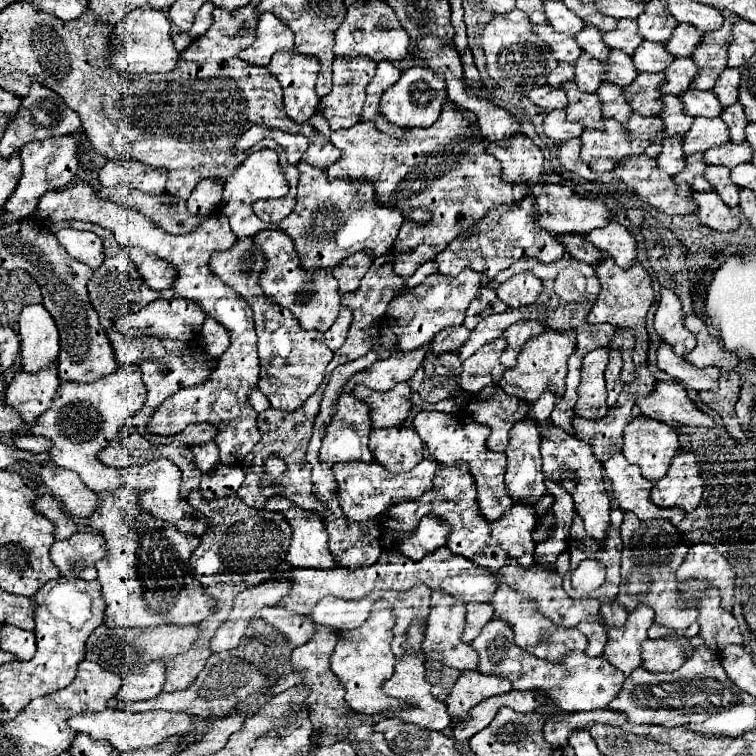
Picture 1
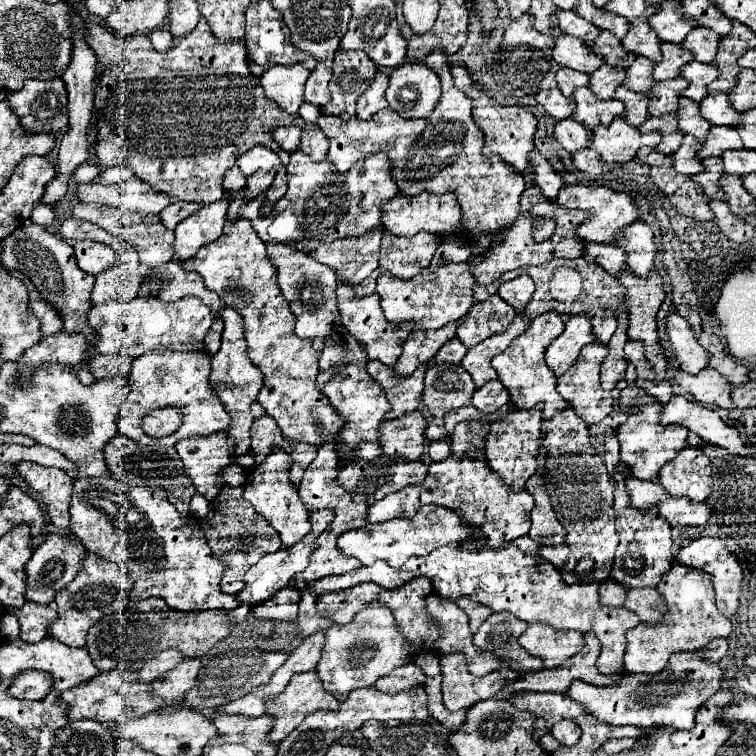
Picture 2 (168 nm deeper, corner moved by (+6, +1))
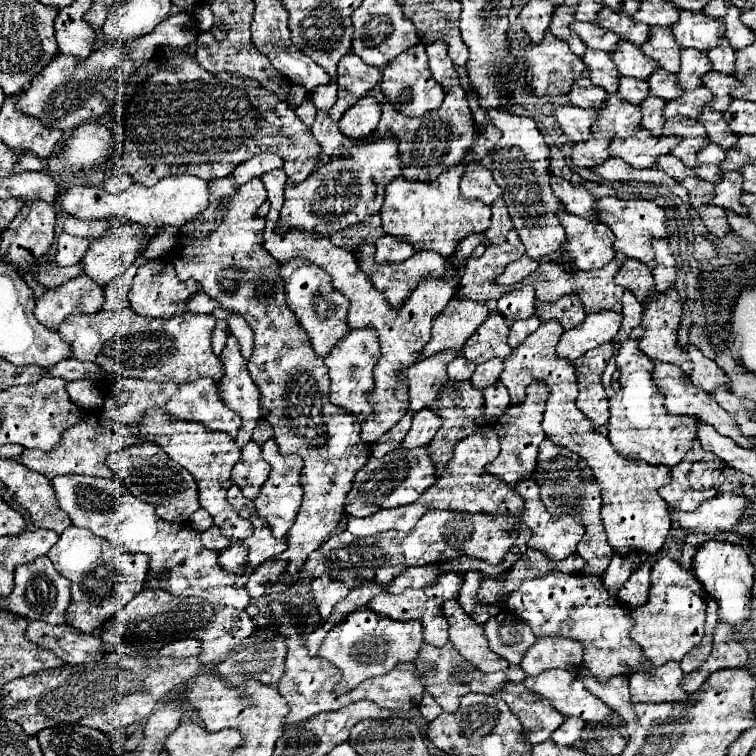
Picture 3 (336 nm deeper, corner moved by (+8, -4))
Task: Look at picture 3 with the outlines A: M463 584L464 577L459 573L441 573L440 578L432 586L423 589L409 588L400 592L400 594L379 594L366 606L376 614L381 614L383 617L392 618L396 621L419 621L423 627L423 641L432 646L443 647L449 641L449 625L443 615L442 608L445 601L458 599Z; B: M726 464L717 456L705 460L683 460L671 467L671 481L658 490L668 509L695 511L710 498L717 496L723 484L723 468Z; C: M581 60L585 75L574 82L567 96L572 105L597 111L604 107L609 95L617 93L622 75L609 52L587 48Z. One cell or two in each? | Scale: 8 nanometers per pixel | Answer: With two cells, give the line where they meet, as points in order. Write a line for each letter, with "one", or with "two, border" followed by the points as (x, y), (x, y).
A: one
B: one
C: two, border (585, 74), (595, 85), (604, 88), (610, 94)

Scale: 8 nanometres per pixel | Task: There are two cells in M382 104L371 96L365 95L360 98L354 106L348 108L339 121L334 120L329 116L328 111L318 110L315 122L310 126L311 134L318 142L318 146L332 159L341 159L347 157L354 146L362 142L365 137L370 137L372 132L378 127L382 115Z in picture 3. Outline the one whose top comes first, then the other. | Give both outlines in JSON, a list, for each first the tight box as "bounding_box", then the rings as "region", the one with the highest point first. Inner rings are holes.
[{"bounding_box":[337,95,382,139],"region":[[[365,95],[354,106],[348,108],[337,124],[343,136],[350,139],[370,137],[378,127],[382,115],[382,104],[371,96]]]},{"bounding_box":[310,110,362,159],"region":[[[318,110],[310,131],[321,150],[332,159],[347,157],[352,148],[362,142],[362,139],[356,140],[343,136],[337,122],[334,122],[328,111],[324,110]]]}]

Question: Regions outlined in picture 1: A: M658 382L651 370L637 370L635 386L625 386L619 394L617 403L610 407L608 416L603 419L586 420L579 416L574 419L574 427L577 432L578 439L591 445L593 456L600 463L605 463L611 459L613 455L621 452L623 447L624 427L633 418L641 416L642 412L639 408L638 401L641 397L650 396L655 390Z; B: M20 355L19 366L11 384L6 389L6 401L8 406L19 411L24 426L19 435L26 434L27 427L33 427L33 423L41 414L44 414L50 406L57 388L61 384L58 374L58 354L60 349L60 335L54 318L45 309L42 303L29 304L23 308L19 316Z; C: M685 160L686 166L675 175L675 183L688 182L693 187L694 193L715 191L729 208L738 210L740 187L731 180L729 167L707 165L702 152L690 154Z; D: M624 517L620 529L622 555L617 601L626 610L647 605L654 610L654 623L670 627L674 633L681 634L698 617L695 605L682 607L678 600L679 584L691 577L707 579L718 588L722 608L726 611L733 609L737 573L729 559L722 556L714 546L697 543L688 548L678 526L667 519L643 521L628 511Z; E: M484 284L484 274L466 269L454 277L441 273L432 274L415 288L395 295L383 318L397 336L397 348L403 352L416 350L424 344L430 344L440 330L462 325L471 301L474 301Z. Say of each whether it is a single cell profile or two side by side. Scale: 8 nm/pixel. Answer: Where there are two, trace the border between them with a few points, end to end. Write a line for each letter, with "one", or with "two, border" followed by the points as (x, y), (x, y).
A: one
B: two, border (57, 359), (53, 359), (37, 372), (29, 372), (19, 366)
C: two, border (707, 165), (703, 174), (714, 190)
D: two, border (688, 548), (675, 572), (678, 584)
E: one

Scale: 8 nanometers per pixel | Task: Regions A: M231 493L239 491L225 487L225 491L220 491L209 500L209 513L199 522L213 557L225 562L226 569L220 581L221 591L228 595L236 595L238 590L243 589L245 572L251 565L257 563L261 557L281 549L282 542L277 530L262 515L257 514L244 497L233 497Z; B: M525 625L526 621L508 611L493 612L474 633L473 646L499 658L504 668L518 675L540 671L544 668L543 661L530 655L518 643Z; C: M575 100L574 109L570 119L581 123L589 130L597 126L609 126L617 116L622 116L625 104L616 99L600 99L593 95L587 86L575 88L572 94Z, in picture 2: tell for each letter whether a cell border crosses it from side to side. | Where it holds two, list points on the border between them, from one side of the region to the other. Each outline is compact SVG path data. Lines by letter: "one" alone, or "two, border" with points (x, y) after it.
A: one
B: one
C: one

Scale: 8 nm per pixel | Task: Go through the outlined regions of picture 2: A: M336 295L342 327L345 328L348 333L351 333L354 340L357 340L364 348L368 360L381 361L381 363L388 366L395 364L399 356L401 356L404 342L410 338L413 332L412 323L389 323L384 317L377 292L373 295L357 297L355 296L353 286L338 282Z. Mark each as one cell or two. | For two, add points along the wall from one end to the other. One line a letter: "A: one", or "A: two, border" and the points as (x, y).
A: one

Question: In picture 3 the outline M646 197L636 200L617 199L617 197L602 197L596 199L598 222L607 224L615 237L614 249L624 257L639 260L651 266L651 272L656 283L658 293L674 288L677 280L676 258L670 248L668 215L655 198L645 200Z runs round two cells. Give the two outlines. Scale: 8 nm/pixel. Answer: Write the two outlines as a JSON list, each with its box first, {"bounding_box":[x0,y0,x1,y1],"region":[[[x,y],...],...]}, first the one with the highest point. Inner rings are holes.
[{"bounding_box":[596,197,669,266],"region":[[[602,197],[596,199],[598,222],[607,224],[615,237],[614,249],[624,257],[639,260],[645,265],[652,266],[655,261],[655,251],[651,246],[655,239],[669,238],[668,215],[655,198],[645,200],[646,197],[636,200],[617,199],[617,197]]]},{"bounding_box":[651,239,677,293],"region":[[[655,239],[651,243],[655,251],[655,261],[651,266],[651,272],[658,293],[674,288],[677,280],[676,258],[667,241],[667,239]]]}]

